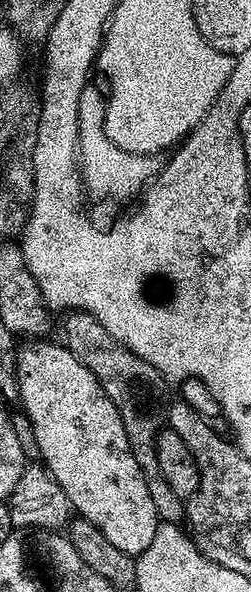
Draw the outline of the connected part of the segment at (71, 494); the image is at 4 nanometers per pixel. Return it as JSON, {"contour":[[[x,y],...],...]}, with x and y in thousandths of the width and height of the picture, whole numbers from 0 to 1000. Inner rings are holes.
{"contour":[[[199,576],[155,578],[124,584],[135,588],[120,600],[88,596],[72,603],[84,666],[135,672],[120,681],[112,706],[135,716],[163,780],[199,804],[255,826],[283,858],[323,875],[367,880],[367,887],[382,887],[382,894],[398,894],[398,900],[414,900],[414,907],[430,907],[430,914],[462,921],[462,927],[538,941],[558,939],[574,927],[590,927],[590,921],[606,921],[606,907],[622,907],[637,878],[622,853],[606,853],[606,833],[590,833],[574,799],[558,785],[542,785],[542,772],[526,772],[518,764],[510,731],[494,731],[494,711],[478,711],[462,684],[422,679],[398,644],[382,644],[382,637],[351,630],[351,623],[307,620],[291,605],[263,603],[263,608],[247,608],[239,601],[215,600],[231,593],[227,583],[183,578]]]}

